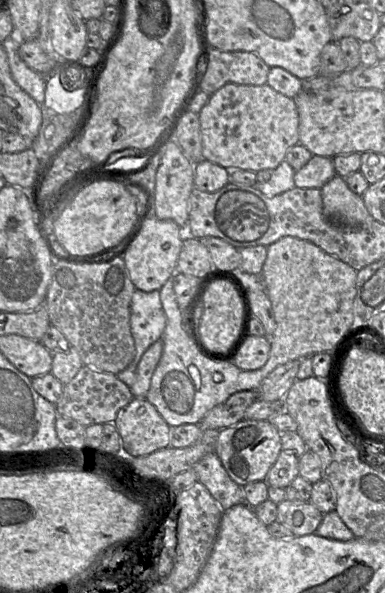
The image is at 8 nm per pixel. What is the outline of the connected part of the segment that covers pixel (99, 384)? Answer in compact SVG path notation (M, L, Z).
M83 365L76 376L64 385L62 395L54 405L58 415L71 418L87 427L114 423L118 411L124 408L133 398L130 388L120 381L116 375Z

